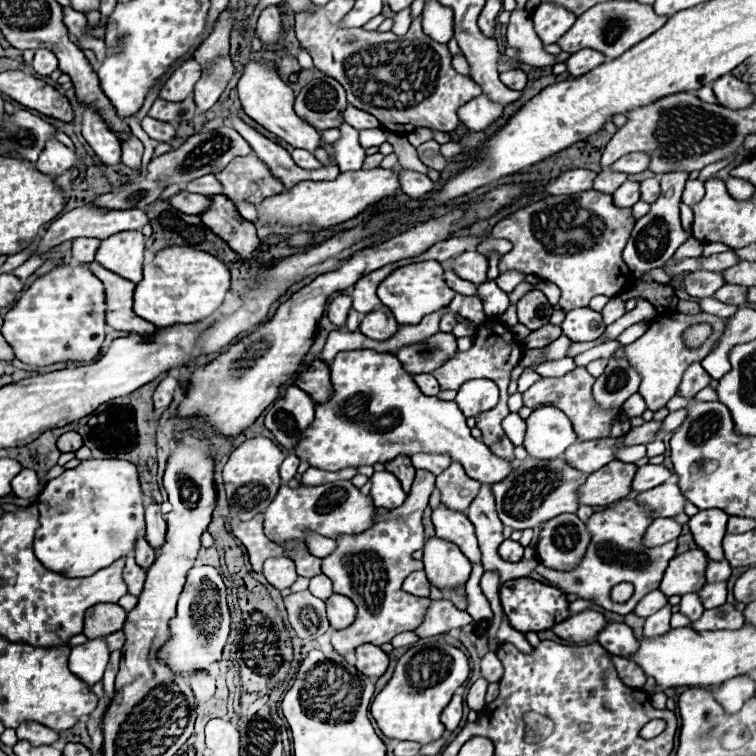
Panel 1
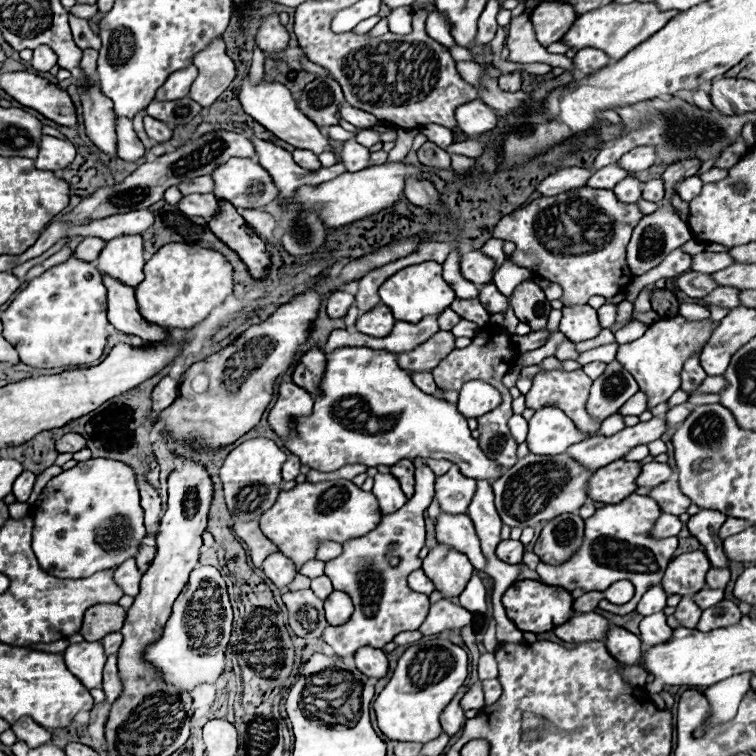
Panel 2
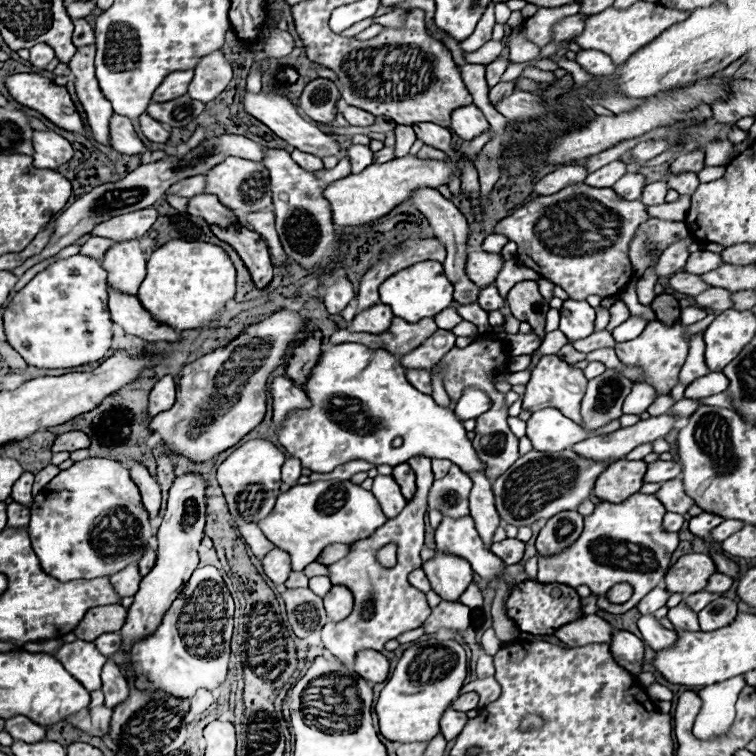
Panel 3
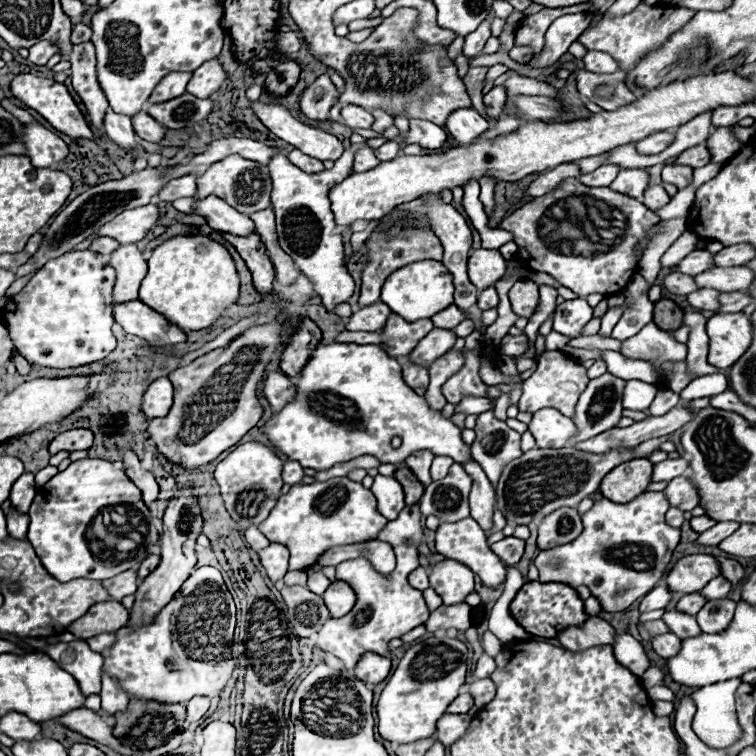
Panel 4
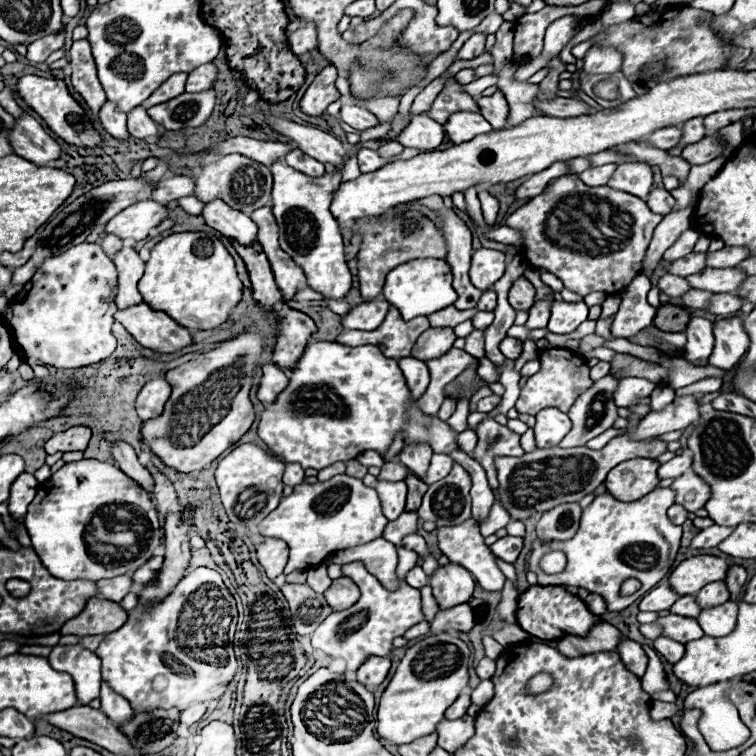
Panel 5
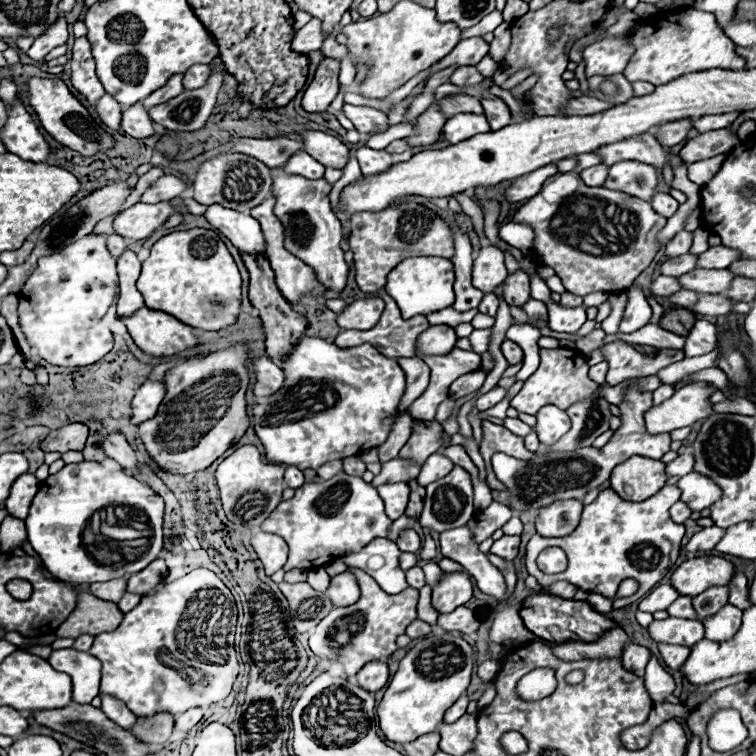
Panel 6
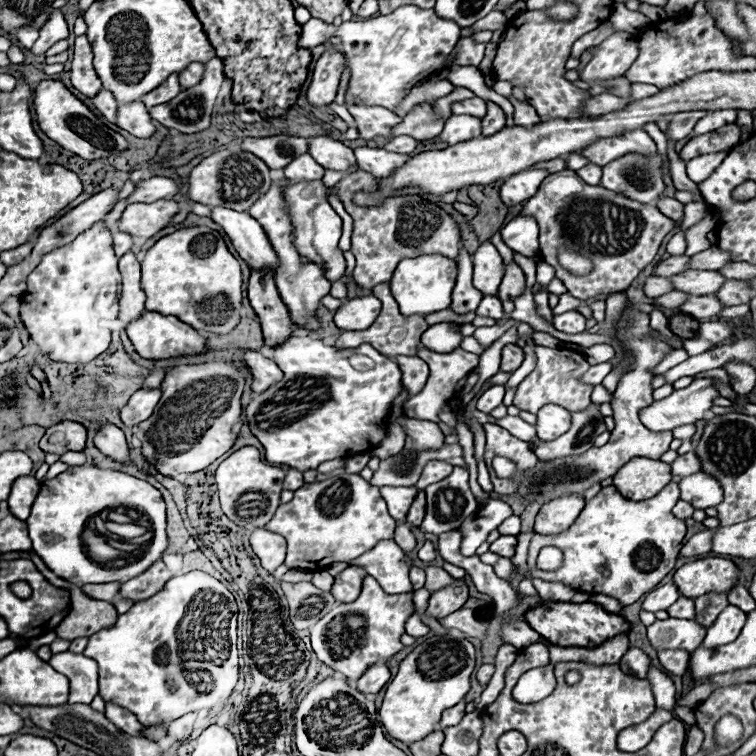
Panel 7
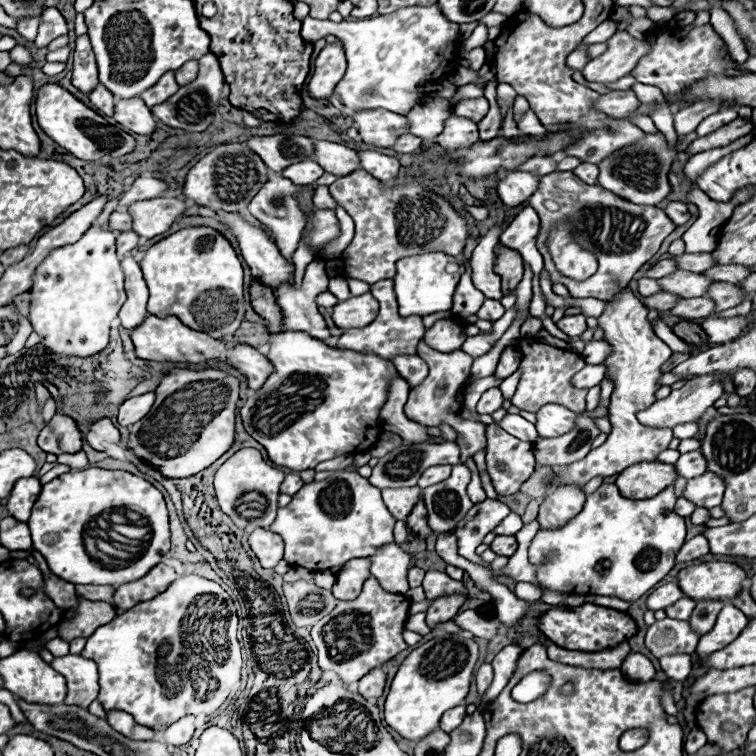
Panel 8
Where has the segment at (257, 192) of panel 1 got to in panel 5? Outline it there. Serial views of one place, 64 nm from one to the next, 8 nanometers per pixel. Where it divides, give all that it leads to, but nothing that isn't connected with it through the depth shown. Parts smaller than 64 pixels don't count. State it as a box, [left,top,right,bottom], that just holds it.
[194,154,272,214]

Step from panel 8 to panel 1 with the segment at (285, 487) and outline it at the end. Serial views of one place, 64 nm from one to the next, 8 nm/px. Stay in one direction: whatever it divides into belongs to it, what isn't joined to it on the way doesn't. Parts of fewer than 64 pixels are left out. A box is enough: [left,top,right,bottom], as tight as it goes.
[280,454,300,482]

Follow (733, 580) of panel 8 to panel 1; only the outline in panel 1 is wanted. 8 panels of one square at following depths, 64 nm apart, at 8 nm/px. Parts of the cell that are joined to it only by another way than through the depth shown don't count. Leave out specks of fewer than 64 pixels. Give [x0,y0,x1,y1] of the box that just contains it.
[660,548,708,598]

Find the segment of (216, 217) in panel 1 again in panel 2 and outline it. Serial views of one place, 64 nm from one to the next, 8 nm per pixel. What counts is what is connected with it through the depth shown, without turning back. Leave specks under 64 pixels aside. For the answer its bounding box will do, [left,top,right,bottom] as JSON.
[208,200,270,278]

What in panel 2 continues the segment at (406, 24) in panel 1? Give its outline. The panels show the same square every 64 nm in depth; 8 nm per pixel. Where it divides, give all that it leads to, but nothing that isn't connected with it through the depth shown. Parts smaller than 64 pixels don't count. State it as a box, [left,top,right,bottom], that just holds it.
[388,8,412,34]

